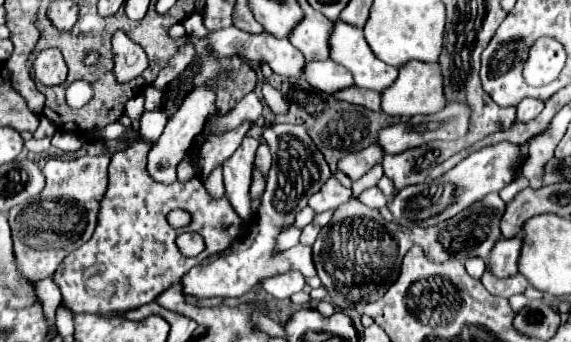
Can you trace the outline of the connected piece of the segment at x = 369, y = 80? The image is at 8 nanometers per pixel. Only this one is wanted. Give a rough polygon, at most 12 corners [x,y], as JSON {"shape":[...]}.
{"shape":[[336,21],[330,59],[378,93],[398,69],[374,57],[362,29]]}

